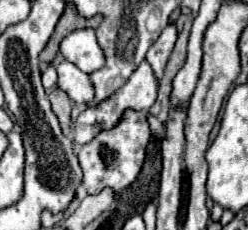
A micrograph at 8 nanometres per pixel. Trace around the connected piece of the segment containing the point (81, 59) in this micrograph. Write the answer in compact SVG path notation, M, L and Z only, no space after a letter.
M79 29L75 33L69 33L61 41L59 51L69 63L77 65L83 73L93 73L105 65L103 51L97 43L93 29Z

